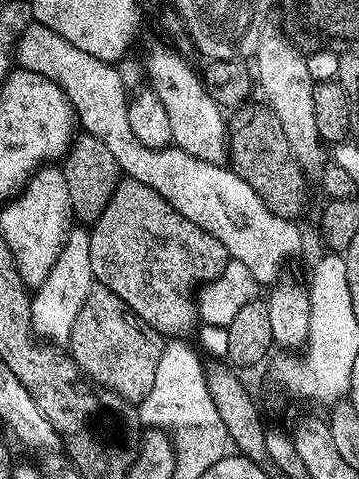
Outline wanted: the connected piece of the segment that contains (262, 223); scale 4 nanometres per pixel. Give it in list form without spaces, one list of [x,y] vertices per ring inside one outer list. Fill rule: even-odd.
[[[32,22],[29,26],[25,26],[19,38],[17,64],[19,68],[49,78],[52,83],[62,89],[71,103],[71,108],[75,111],[78,127],[86,135],[97,138],[105,142],[105,146],[109,146],[113,158],[117,158],[120,173],[126,179],[145,182],[145,186],[157,190],[157,194],[161,194],[161,198],[165,198],[165,202],[169,202],[173,210],[189,218],[189,222],[201,226],[201,230],[213,234],[213,238],[217,238],[217,242],[225,246],[230,259],[245,262],[245,266],[249,266],[253,278],[257,278],[260,286],[271,286],[279,280],[281,276],[279,270],[283,266],[283,260],[299,248],[299,232],[294,228],[296,225],[292,221],[273,214],[273,210],[269,210],[269,206],[265,206],[265,202],[261,202],[261,198],[253,194],[253,186],[249,186],[249,182],[245,182],[236,172],[231,171],[230,167],[223,164],[210,164],[174,146],[155,149],[141,146],[141,142],[137,142],[137,134],[133,134],[129,126],[127,113],[129,96],[127,100],[127,88],[123,85],[123,76],[115,69],[118,67],[114,63],[101,58],[93,58],[85,54],[85,50],[77,50],[73,42],[65,42],[65,38],[49,30],[49,26]]]

